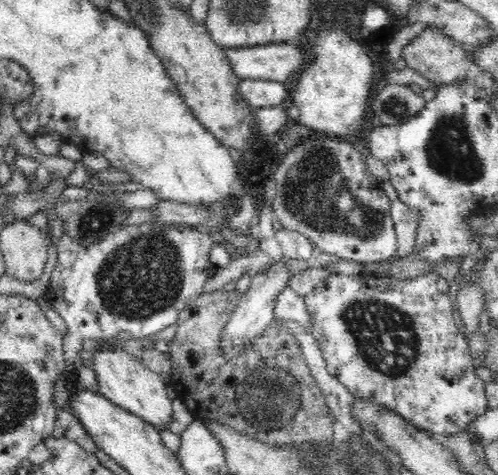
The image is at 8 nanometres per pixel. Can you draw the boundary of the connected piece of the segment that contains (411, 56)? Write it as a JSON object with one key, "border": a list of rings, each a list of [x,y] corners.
{"border":[[[426,28],[423,33],[408,40],[398,57],[404,59],[406,67],[418,72],[435,85],[454,83],[454,80],[467,78],[475,73],[468,51],[464,51],[460,45],[456,45],[452,39],[448,39],[440,31],[432,31],[432,28]]]}

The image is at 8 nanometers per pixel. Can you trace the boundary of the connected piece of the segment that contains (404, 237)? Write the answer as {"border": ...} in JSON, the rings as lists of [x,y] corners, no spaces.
{"border":[[[392,198],[390,211],[389,216],[392,218],[392,223],[394,223],[395,234],[398,242],[398,257],[412,255],[415,246],[418,223],[420,223],[420,216],[416,210],[410,209],[398,198]]]}

